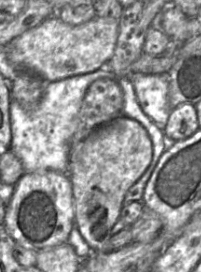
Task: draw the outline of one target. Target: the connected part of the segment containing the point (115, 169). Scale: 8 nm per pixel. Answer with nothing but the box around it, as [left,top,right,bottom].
[68,116,152,253]

